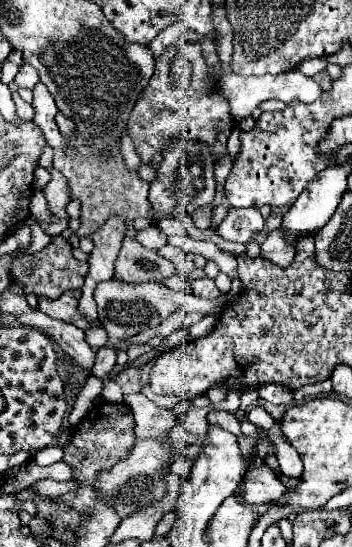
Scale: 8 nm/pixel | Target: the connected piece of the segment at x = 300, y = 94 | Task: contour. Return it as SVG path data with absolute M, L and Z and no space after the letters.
M291 70L291 72L283 72L277 76L265 74L265 76L239 76L239 74L223 74L219 78L219 92L221 96L229 102L231 108L231 118L233 122L239 126L241 120L245 120L247 116L251 116L251 112L265 100L281 100L285 104L291 102L313 102L321 96L323 88L309 76L305 76L299 70Z

